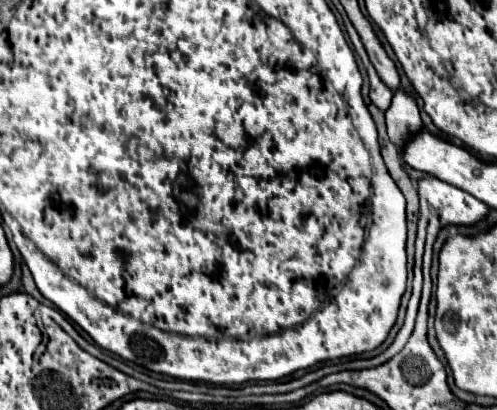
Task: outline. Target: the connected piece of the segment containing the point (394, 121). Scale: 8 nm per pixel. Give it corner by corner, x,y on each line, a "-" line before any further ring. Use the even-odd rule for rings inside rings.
397,90
389,110
385,112
387,118
387,132
391,142
401,148
405,138
409,138
409,134
421,130
421,116
419,116
419,108
417,102
405,92
405,90

